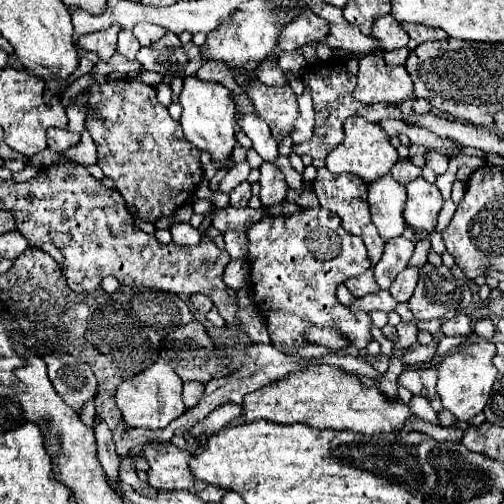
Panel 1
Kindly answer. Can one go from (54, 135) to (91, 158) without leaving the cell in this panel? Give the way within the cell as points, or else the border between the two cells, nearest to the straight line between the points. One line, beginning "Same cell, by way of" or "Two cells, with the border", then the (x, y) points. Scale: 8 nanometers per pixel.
Two cells, with the border (63, 153), (65, 152), (65, 150), (69, 150), (69, 148), (72, 148), (73, 146), (76, 146), (79, 143), (80, 135)

